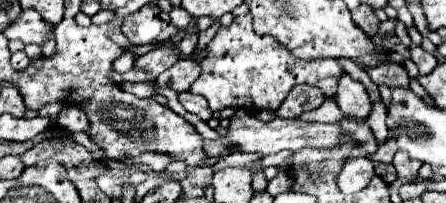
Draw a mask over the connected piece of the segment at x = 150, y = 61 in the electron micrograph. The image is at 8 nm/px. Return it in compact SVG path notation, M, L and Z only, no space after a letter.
M162 47L162 49L148 51L142 57L136 57L134 69L144 69L144 71L148 71L152 75L152 79L156 79L162 71L166 71L174 63L176 63L176 53L172 53L170 49Z

